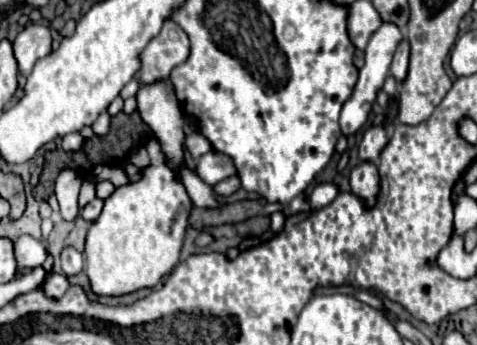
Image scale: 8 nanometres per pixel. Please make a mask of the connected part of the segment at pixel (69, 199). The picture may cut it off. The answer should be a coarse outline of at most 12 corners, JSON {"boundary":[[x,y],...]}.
{"boundary":[[62,169],[54,195],[60,213],[72,221],[79,213],[82,179],[74,169]]}

